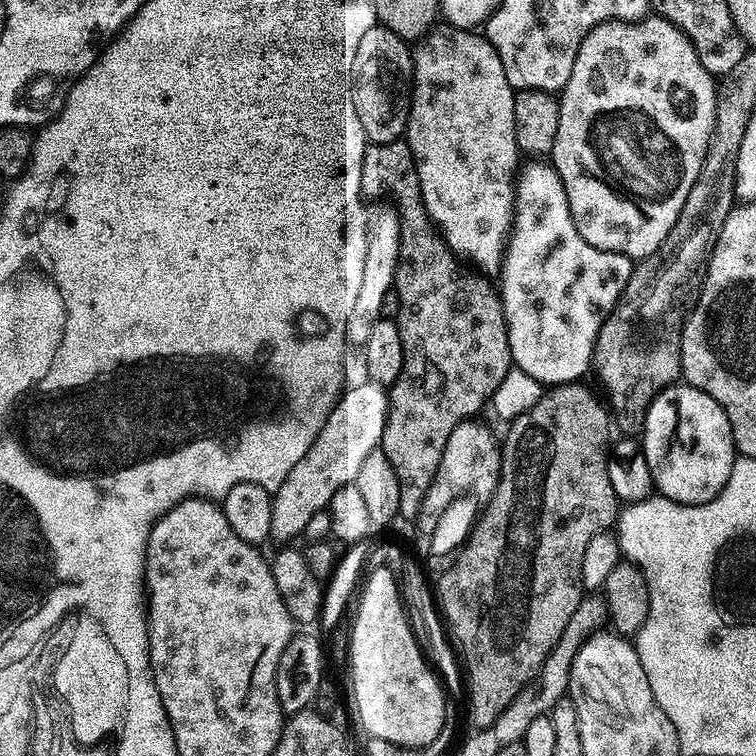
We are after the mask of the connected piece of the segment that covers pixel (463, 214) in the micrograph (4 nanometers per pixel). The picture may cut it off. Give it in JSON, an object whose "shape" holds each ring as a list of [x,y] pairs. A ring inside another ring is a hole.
{"shape":[[[447,22],[433,27],[432,31],[415,45],[412,52],[412,64],[412,97],[408,114],[406,143],[412,152],[412,161],[416,164],[424,208],[428,211],[429,218],[436,225],[439,235],[443,237],[444,243],[447,244],[453,255],[461,261],[469,260],[477,268],[475,271],[481,277],[499,277],[504,267],[504,251],[508,247],[509,237],[512,235],[513,217],[516,215],[518,169],[522,164],[522,153],[515,142],[514,102],[516,92],[510,86],[510,82],[506,78],[506,70],[502,70],[502,62],[487,36],[476,30],[455,28]]]}

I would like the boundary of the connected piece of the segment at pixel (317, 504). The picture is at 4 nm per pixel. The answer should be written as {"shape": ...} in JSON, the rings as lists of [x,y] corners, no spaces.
{"shape":[[[363,383],[354,385],[352,389],[349,387],[341,395],[310,450],[302,454],[294,470],[286,474],[286,482],[282,482],[273,495],[270,526],[272,536],[280,542],[293,541],[290,539],[296,535],[299,537],[306,522],[310,522],[314,514],[327,509],[330,498],[334,498],[339,488],[356,482],[362,461],[379,448],[388,417],[388,392],[383,384]]]}

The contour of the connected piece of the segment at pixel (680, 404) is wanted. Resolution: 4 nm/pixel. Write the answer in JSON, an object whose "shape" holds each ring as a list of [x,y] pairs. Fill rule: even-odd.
{"shape":[[[683,382],[668,385],[653,397],[647,412],[644,413],[643,428],[642,451],[646,458],[646,466],[650,466],[655,491],[659,495],[679,504],[705,504],[713,500],[726,486],[730,470],[738,459],[738,453],[732,440],[730,422],[722,406],[718,406],[718,402],[710,398],[710,394],[691,388],[689,384]]]}

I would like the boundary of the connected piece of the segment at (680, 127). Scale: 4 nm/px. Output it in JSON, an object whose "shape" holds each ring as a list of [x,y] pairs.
{"shape":[[[649,14],[642,20],[608,20],[605,24],[594,26],[586,38],[582,38],[582,46],[578,46],[578,58],[574,58],[574,70],[570,70],[570,78],[559,93],[558,130],[550,153],[550,163],[556,169],[558,178],[566,190],[566,198],[570,206],[570,214],[574,218],[574,226],[578,226],[578,234],[590,242],[598,250],[617,252],[629,256],[633,262],[644,260],[658,248],[674,226],[678,214],[682,210],[682,202],[686,202],[686,194],[690,194],[690,186],[698,178],[698,170],[702,170],[702,162],[706,158],[706,150],[710,142],[710,134],[714,130],[714,114],[716,113],[717,81],[698,62],[698,54],[686,34],[678,30],[663,16]]]}

